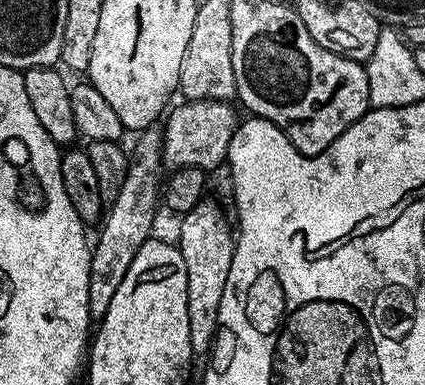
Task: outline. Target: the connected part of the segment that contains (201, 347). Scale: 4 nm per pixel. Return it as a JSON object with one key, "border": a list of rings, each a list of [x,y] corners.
{"border":[[[211,199],[197,203],[180,221],[178,248],[186,263],[186,299],[190,315],[190,347],[200,355],[212,345],[216,329],[221,328],[218,307],[222,303],[222,291],[226,291],[226,275],[230,275],[230,263],[234,248],[234,229],[224,218],[224,213]]]}

